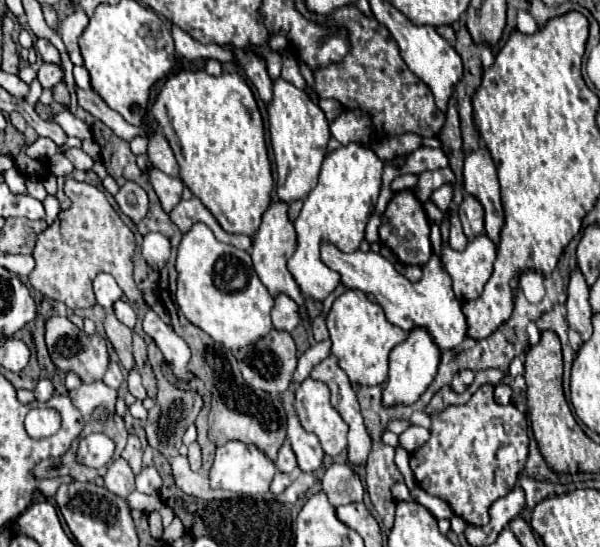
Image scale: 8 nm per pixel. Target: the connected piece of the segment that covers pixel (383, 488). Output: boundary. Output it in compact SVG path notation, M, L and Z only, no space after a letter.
M377 445L367 459L367 491L371 503L375 505L387 529L393 527L393 517L395 517L395 499L391 495L391 485L403 481L403 475L395 465L393 455L395 455L393 447Z

